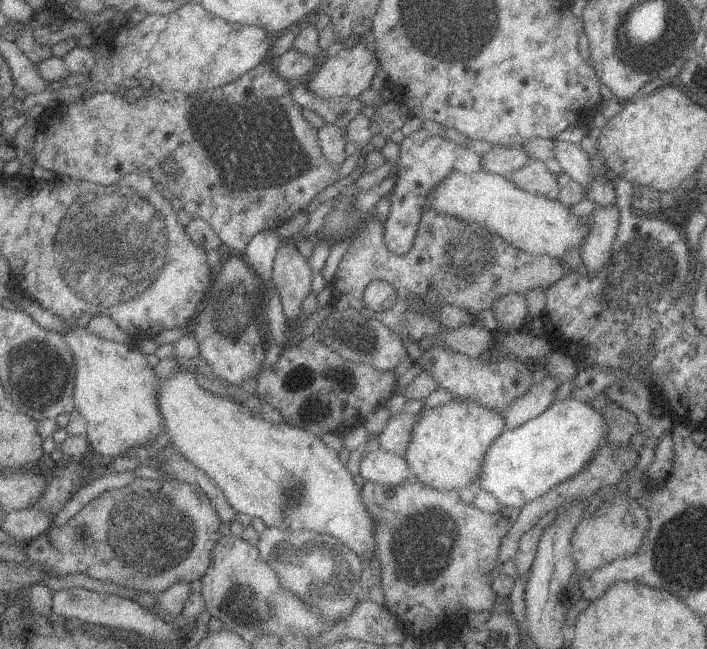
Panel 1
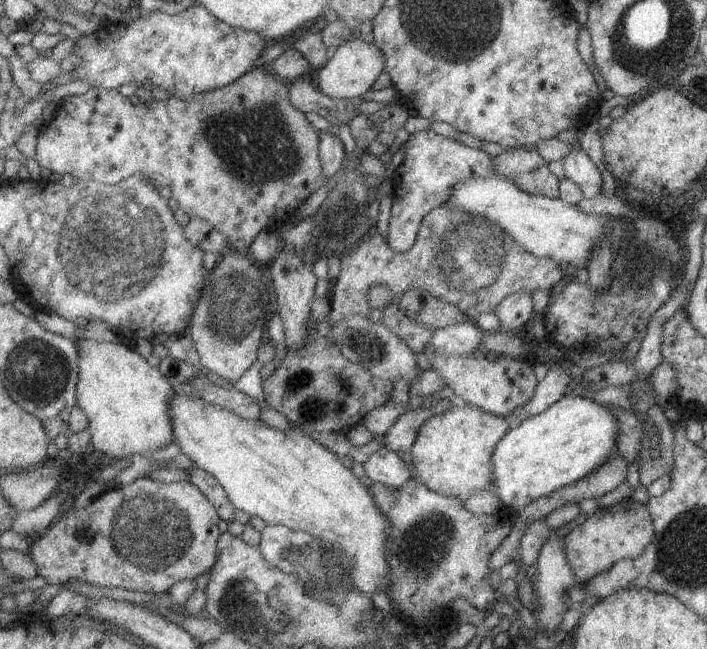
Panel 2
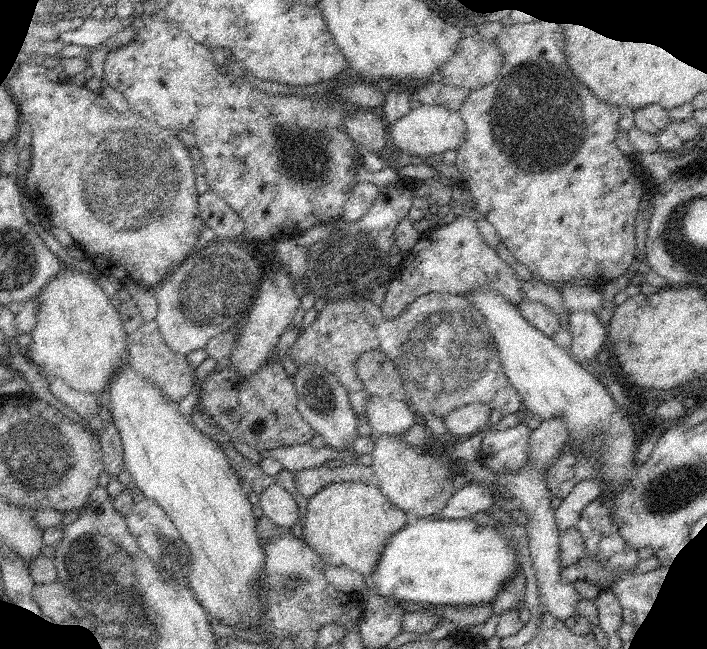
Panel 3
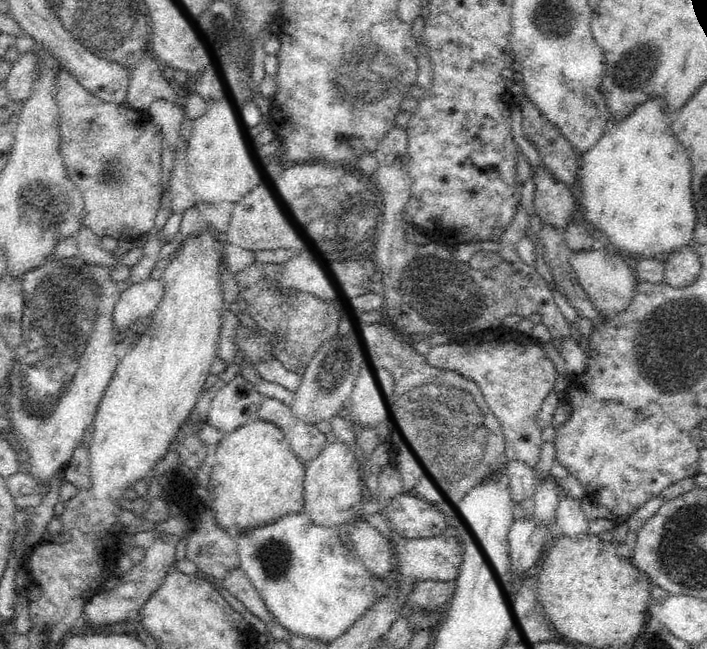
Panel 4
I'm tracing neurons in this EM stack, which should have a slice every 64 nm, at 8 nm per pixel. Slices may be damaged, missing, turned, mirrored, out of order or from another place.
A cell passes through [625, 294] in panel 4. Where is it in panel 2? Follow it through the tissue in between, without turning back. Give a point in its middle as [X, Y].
[349, 74]

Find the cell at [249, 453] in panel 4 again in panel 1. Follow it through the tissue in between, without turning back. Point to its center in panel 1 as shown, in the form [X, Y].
[447, 446]

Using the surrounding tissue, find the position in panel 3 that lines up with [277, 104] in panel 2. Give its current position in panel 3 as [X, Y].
[341, 128]

